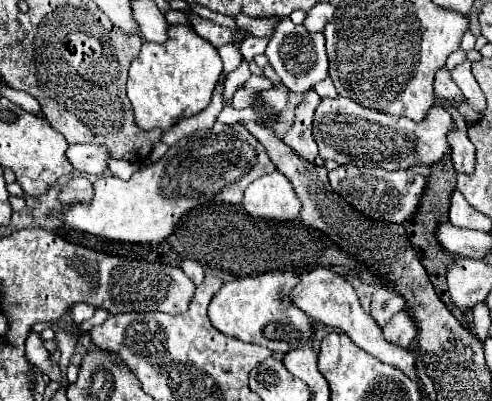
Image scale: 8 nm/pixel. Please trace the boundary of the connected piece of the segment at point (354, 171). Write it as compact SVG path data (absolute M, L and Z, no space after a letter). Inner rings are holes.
M340 165L334 171L328 171L328 179L332 189L348 201L354 209L360 213L372 217L372 219L382 219L390 223L404 223L418 207L426 177L416 175L412 171L386 171L386 169L364 169L364 167L354 167L354 165Z

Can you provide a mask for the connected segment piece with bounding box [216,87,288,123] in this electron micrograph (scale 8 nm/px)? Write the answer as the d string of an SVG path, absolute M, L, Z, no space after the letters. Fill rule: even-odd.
M272 87L266 91L260 91L256 97L254 107L236 111L234 107L224 107L216 121L220 123L238 123L238 121L258 121L258 123L274 123L288 101L288 89L286 87Z

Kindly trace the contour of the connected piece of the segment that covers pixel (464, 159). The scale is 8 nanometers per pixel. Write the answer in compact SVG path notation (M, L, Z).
M446 105L444 109L454 117L454 125L458 125L458 129L454 129L454 133L450 133L454 169L470 175L474 171L474 145L470 143L470 139L466 135L466 121L462 119L460 111L454 105Z

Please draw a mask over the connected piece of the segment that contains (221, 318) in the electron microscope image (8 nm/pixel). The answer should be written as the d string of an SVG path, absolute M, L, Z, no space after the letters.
M274 271L258 277L228 281L214 295L208 307L208 317L218 331L230 337L262 345L274 353L288 353L298 345L306 345L306 341L310 341L314 335L310 317L306 317L306 313L302 313L302 309L290 301L294 285L298 285L298 275L292 271Z

